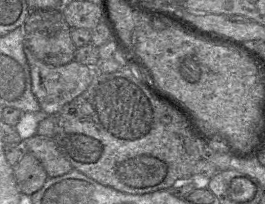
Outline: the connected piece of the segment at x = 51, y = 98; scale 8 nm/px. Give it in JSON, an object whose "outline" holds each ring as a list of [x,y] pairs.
{"outline":[[[24,47],[31,76],[31,90],[40,111],[55,116],[66,104],[81,95],[95,76],[95,67],[76,61],[63,66],[50,66],[38,60]]]}

